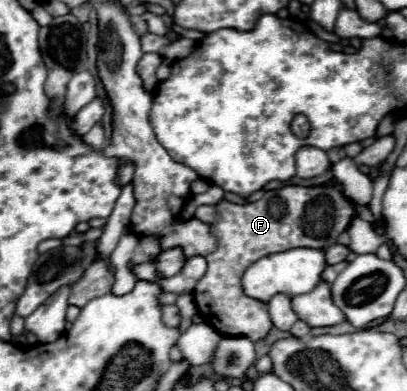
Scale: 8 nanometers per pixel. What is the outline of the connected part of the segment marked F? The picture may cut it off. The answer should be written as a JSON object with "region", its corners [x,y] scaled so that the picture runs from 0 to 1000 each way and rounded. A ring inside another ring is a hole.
{"region":[[[700,473],[690,483],[656,488],[636,514],[602,519],[602,524],[582,524],[582,519],[568,519],[558,509],[543,509],[528,524],[528,540],[538,550],[538,565],[518,575],[518,601],[533,611],[533,637],[518,642],[514,652],[504,652],[509,698],[479,729],[474,765],[479,765],[479,780],[484,780],[484,795],[489,795],[494,816],[509,831],[518,831],[528,847],[538,847],[543,857],[597,857],[597,862],[612,862],[617,872],[636,872],[636,867],[656,862],[671,826],[666,826],[666,811],[656,801],[656,775],[627,770],[622,760],[607,760],[597,749],[592,708],[597,708],[602,688],[612,678],[622,678],[627,668],[636,668],[641,657],[651,657],[651,652],[686,647],[686,642],[710,642],[720,632],[803,637],[823,621],[828,601],[843,596],[857,581],[862,560],[872,555],[872,540],[867,540],[867,524],[857,519],[857,509],[813,473],[794,473],[794,478]]]}

